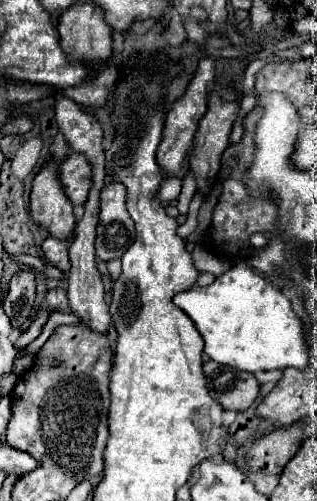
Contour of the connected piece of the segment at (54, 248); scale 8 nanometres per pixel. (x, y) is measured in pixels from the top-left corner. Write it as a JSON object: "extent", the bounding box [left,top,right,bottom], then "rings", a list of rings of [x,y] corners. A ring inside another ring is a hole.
{"extent":[41,236,71,272],"rings":[[[49,236],[49,238],[41,244],[41,250],[45,252],[45,258],[47,258],[49,262],[53,262],[59,270],[69,272],[69,270],[71,270],[71,262],[69,262],[69,246],[71,246],[71,238],[59,240],[59,238]]]}

